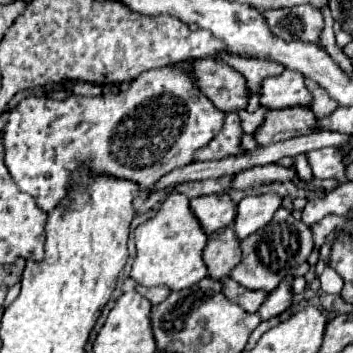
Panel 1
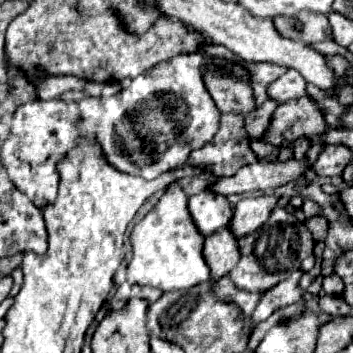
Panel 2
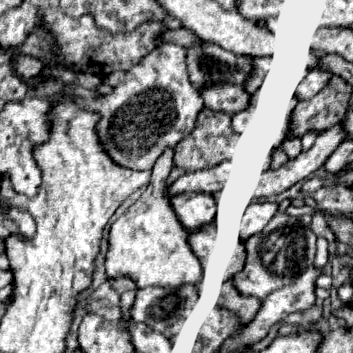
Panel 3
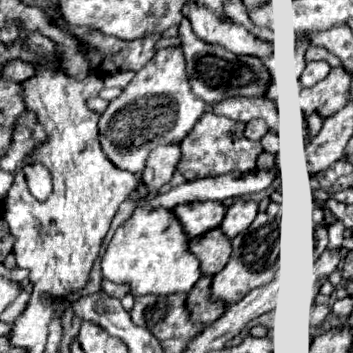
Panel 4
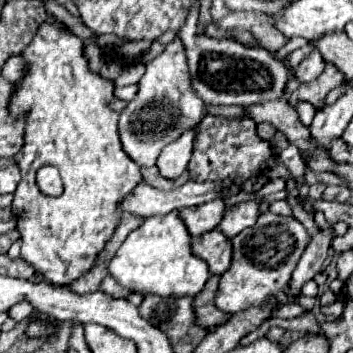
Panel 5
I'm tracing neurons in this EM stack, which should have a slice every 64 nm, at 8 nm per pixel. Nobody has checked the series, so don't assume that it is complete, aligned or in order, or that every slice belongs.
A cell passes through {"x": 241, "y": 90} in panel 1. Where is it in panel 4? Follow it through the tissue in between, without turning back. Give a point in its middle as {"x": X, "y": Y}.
{"x": 241, "y": 109}

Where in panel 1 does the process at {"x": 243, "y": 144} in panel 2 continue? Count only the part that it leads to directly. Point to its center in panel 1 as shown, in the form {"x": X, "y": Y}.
{"x": 228, "y": 144}

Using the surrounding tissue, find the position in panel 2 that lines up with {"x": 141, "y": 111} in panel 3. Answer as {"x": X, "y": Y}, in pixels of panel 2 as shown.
{"x": 149, "y": 114}

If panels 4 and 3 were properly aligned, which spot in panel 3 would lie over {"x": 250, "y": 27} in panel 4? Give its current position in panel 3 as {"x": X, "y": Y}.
{"x": 247, "y": 22}

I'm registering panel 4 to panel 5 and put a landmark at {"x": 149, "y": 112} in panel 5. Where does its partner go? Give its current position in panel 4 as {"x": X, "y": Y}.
{"x": 136, "y": 113}

